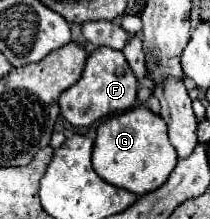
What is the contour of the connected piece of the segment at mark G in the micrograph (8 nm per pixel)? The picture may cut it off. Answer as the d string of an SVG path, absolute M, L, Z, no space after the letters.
M136 105L126 113L110 117L98 127L92 165L106 183L134 195L144 195L158 189L168 179L170 171L176 167L176 151L168 139L162 117L154 115L144 105Z

